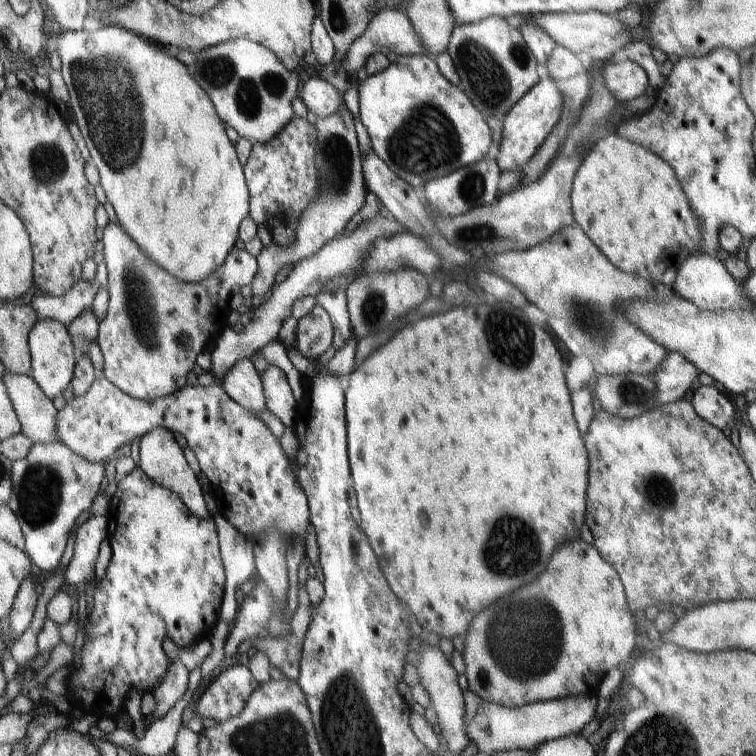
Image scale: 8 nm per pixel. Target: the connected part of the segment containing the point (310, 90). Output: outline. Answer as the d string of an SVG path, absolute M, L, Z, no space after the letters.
M318 77L308 78L302 84L298 97L304 102L308 112L316 114L317 118L332 116L345 104L344 96L340 96L340 92L332 84Z

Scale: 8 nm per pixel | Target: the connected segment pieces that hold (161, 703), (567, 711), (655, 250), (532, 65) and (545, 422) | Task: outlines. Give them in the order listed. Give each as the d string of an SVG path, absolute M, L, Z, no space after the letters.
M178 657L174 660L169 660L168 670L166 670L164 678L151 691L156 701L156 706L150 716L143 716L144 732L150 728L150 724L154 724L157 720L162 720L186 694L186 690L188 690L188 674L189 670L186 669Z
M470 689L463 692L464 697L464 730L466 730L470 744L473 743L478 747L478 752L492 755L494 752L506 750L527 750L532 752L537 746L546 740L554 740L567 734L579 733L596 714L596 705L598 696L596 694L588 696L573 696L563 698L562 700L551 700L539 703L530 703L526 706L516 708L504 708L487 700L482 700L477 694Z
M617 133L598 140L584 156L572 183L570 202L575 224L622 272L661 283L668 268L677 268L690 255L700 253L700 220L694 216L672 166L650 148L630 142Z
M499 16L474 24L455 25L447 51L458 70L462 92L466 93L478 112L501 121L542 77L542 69L518 27Z
M484 298L484 302L476 308L472 306L458 306L458 308L450 307L442 314L437 313L436 316L432 318L422 318L418 320L416 324L408 324L404 330L400 332L395 332L389 339L381 344L382 348L376 350L374 354L370 354L368 358L365 358L360 366L355 367L355 369L345 378L344 382L344 396L345 396L345 418L346 418L346 428L347 428L347 449L349 465L351 470L351 476L354 480L354 490L357 494L356 506L358 506L358 512L360 512L359 526L361 530L366 534L368 544L370 544L374 554L380 562L380 568L387 580L390 590L394 592L399 601L405 606L408 613L414 615L420 626L423 628L424 633L434 633L440 636L440 638L447 638L452 641L454 636L465 636L474 620L476 614L480 614L482 610L490 608L490 604L494 600L498 600L500 596L506 596L508 592L520 588L522 584L534 580L548 564L554 548L558 544L564 544L566 540L574 540L574 538L581 538L580 526L585 525L585 514L586 514L586 499L588 490L588 452L586 446L581 437L581 432L577 426L577 422L574 418L570 390L566 385L566 374L564 374L564 364L565 361L562 359L560 352L554 340L553 336L550 336L546 330L533 324L530 319L526 316L526 313L519 308L514 308L510 304L504 302L498 302L493 299Z

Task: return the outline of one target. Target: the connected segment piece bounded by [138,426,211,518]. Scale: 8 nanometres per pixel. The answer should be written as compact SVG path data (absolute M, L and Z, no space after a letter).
M157 426L142 436L139 446L140 464L138 466L146 473L146 476L156 484L164 486L164 488L168 488L180 496L180 500L184 502L186 508L192 514L196 514L198 518L210 518L202 486L192 472L192 468L188 466L182 449L176 443L173 432L164 426Z

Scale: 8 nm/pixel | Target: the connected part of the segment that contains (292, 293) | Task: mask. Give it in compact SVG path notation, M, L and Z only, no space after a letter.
M372 217L364 220L352 234L340 236L340 238L332 239L323 244L322 248L316 252L316 256L304 258L304 260L295 263L290 275L284 282L273 287L258 305L254 316L244 325L244 329L240 333L234 332L230 326L226 326L215 338L214 347L211 351L212 366L210 366L208 372L214 378L218 378L220 384L222 384L222 379L238 360L250 359L257 350L264 348L269 342L278 340L282 322L292 315L292 304L295 300L308 295L315 297L322 291L324 282L338 278L338 276L350 276L350 274L358 272L364 266L364 258L368 256L368 250L376 240L390 238L394 234L405 231L406 228L402 224L398 224L394 218Z

